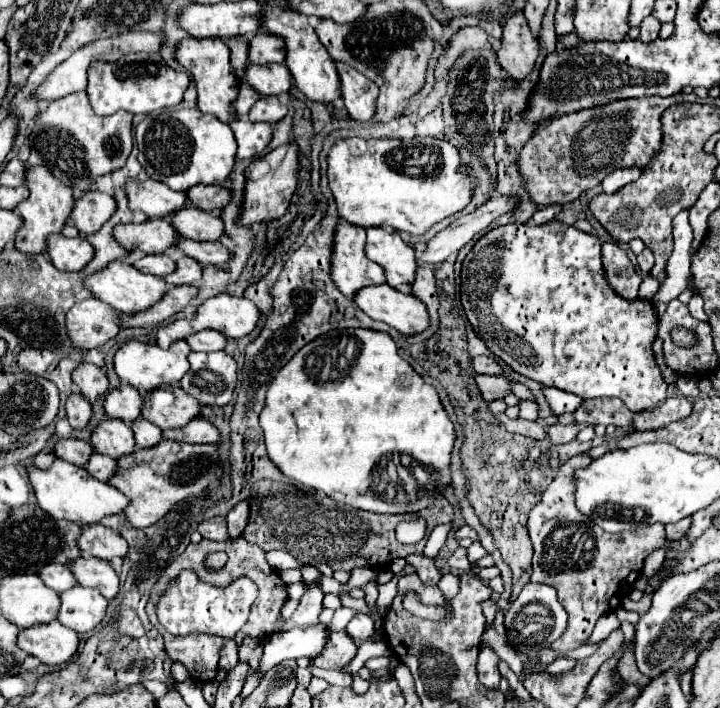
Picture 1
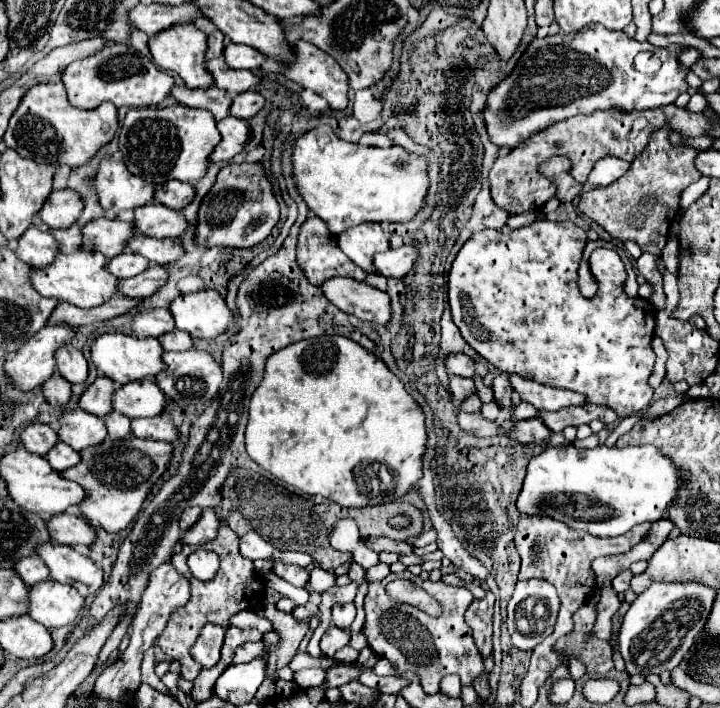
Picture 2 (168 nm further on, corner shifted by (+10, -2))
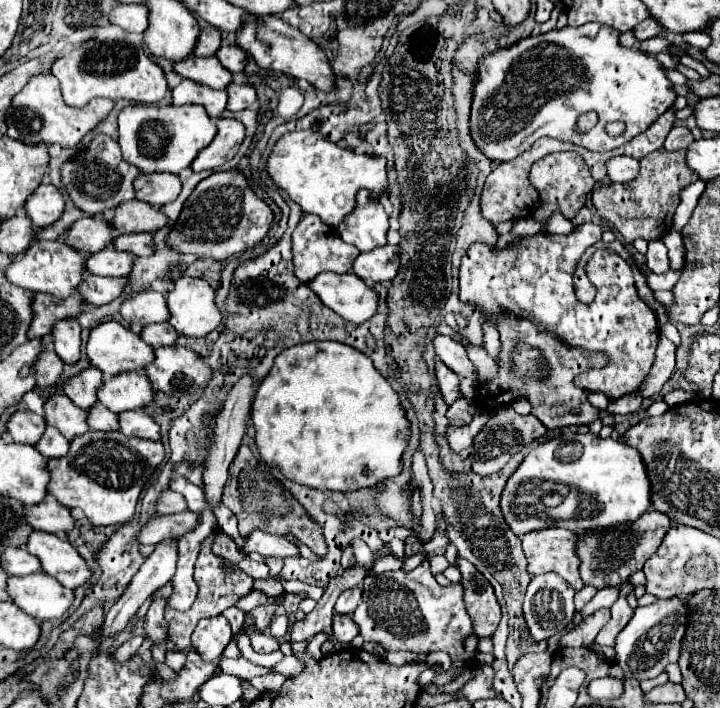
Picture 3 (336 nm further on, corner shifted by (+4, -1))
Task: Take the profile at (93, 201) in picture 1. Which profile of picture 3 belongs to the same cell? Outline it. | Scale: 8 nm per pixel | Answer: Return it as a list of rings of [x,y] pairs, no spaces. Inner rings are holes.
[[[42,185],[34,195],[30,195],[26,203],[26,213],[34,223],[34,227],[42,229],[58,221],[64,213],[64,207],[66,207],[66,201],[60,189],[54,185]]]

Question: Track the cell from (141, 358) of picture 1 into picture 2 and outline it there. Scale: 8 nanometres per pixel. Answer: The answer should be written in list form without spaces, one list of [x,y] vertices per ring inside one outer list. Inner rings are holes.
[[[110,332],[110,334],[102,334],[92,342],[92,362],[98,368],[98,372],[110,380],[114,380],[116,384],[124,386],[128,382],[134,380],[142,380],[146,376],[156,376],[158,372],[164,370],[164,362],[162,362],[162,346],[156,338],[134,338],[134,336],[126,336],[120,332]]]

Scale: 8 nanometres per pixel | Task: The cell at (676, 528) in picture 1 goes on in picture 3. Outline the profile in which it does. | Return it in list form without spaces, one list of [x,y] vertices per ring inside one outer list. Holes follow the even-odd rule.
[[[652,509],[646,515],[638,517],[638,521],[634,521],[630,525],[630,531],[622,531],[616,535],[610,533],[606,537],[586,535],[584,539],[578,541],[578,557],[582,559],[582,567],[580,567],[582,581],[596,589],[618,585],[618,583],[626,581],[634,571],[644,567],[644,563],[650,555],[656,553],[656,549],[660,547],[668,529],[670,529],[670,517],[660,515],[658,511]]]

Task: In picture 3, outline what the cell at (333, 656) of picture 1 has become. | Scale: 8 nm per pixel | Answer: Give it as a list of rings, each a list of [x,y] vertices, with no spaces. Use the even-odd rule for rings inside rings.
[[[334,615],[332,631],[334,631],[336,641],[344,643],[344,645],[348,645],[358,635],[358,627],[352,621],[352,617],[348,617],[348,615]]]

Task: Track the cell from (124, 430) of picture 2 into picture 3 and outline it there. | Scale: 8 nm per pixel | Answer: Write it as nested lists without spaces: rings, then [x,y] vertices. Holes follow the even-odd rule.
[[[96,403],[96,407],[92,407],[88,411],[88,423],[96,431],[120,431],[118,415],[114,411],[108,411],[106,407],[102,407],[102,403]]]

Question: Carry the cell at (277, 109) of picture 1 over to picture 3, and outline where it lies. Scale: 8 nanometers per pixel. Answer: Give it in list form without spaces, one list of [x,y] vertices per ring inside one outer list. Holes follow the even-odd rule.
[[[232,83],[230,87],[226,87],[226,91],[228,91],[228,105],[226,105],[226,109],[232,111],[232,113],[252,107],[256,103],[256,99],[258,99],[256,97],[256,89],[252,85],[246,85],[246,83],[242,83],[242,85]]]

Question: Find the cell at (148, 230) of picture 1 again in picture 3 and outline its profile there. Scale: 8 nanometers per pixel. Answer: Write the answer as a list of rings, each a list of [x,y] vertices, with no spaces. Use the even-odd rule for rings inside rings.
[[[92,217],[78,219],[64,235],[64,241],[68,245],[72,245],[78,251],[84,251],[86,255],[102,251],[112,243],[112,239],[114,239],[114,227],[106,219],[92,219]]]

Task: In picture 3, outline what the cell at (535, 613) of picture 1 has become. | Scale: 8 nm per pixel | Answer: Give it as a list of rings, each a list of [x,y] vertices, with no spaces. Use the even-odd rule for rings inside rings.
[[[542,573],[532,577],[526,599],[522,605],[524,621],[530,631],[530,637],[534,641],[548,641],[556,633],[564,631],[566,625],[570,625],[572,615],[574,615],[574,589],[558,575],[558,573]]]

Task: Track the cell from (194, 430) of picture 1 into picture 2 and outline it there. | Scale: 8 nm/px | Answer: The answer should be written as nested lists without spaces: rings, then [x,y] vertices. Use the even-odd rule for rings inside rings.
[[[160,416],[136,418],[130,422],[130,428],[132,428],[132,436],[136,436],[136,438],[164,440],[164,442],[176,442],[176,438],[178,438],[174,424]]]

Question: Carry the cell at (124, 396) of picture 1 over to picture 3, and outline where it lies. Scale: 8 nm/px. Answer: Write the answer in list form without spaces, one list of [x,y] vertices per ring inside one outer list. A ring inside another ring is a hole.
[[[90,367],[80,375],[68,379],[62,389],[64,389],[64,395],[74,401],[74,405],[88,411],[98,403],[98,389],[102,387],[102,383],[104,383],[102,371],[98,371],[96,367]]]

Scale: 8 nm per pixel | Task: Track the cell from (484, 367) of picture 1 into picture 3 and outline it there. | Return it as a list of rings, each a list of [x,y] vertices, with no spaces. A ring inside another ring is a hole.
[[[436,335],[434,337],[434,349],[436,349],[436,355],[460,377],[468,377],[468,379],[476,379],[476,369],[472,365],[472,361],[468,359],[466,355],[466,349],[452,341],[450,337],[444,337],[444,335]]]

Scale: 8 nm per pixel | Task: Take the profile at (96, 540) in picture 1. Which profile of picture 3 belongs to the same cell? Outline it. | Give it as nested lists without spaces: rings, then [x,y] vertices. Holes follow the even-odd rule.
[[[48,495],[44,503],[26,505],[26,519],[34,529],[44,533],[64,535],[74,529],[74,517],[70,515],[70,509],[58,503],[52,495]]]

